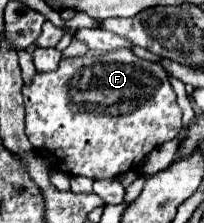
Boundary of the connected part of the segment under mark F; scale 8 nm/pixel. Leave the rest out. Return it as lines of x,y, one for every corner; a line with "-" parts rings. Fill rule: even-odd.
127,48
113,52
89,50
85,56
63,58
55,72
37,72
31,84
23,84
21,94
25,102
25,134
29,142
37,154
49,160
51,170
69,176
99,180
117,178
129,170
137,170
151,150
173,140
183,126
177,94
169,84
165,68
137,58

